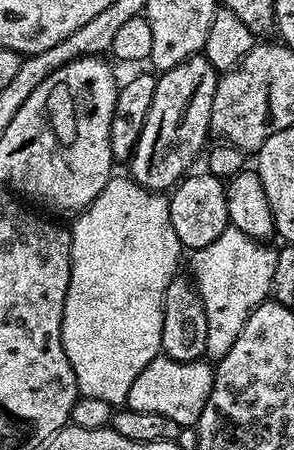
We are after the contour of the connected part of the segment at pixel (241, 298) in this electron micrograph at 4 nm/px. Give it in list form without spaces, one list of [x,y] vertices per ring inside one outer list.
[[[229,227],[224,230],[224,234],[220,234],[220,238],[216,238],[216,242],[197,249],[191,255],[194,256],[190,260],[190,268],[194,271],[192,279],[198,286],[198,293],[204,302],[204,314],[208,318],[206,356],[211,361],[222,360],[224,354],[228,354],[228,350],[232,350],[232,342],[236,342],[236,338],[240,338],[240,330],[244,330],[244,322],[248,322],[252,310],[256,310],[256,306],[270,296],[272,274],[278,257],[277,251],[273,247],[270,249],[270,246],[269,243],[254,240],[238,228]]]

